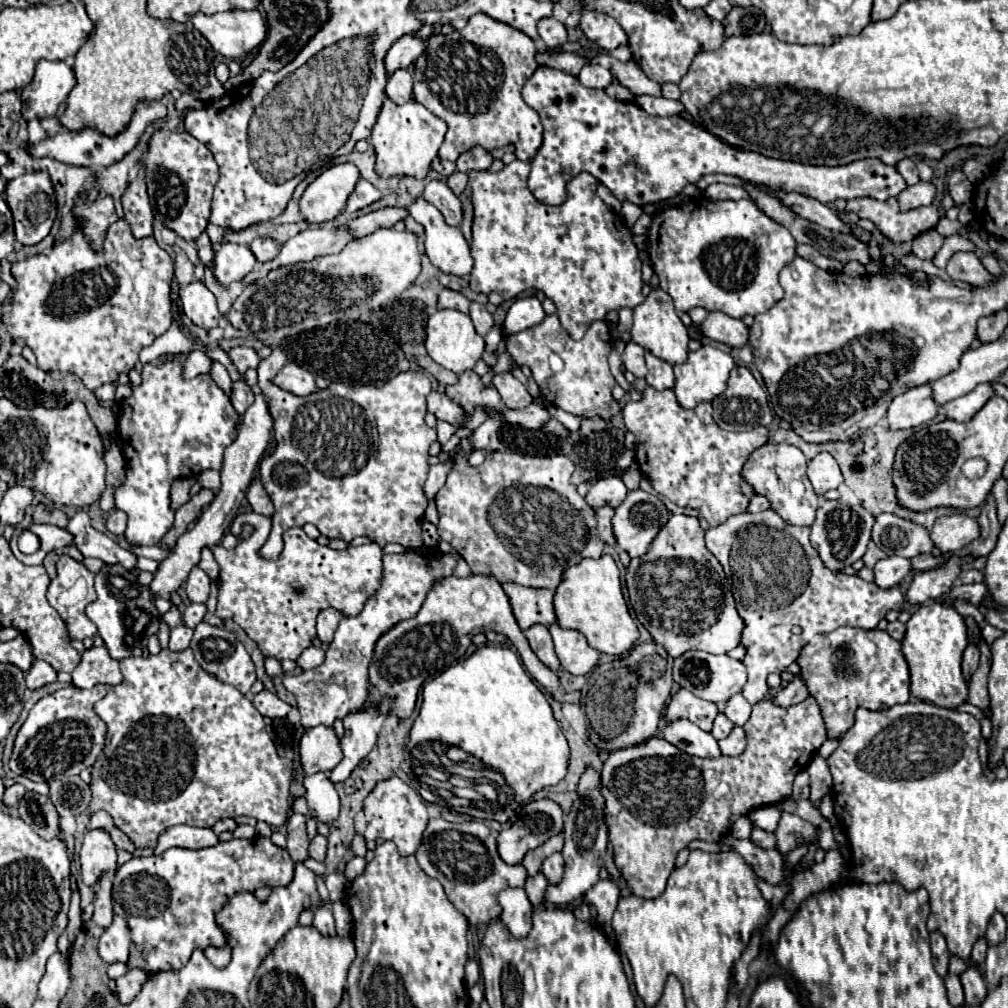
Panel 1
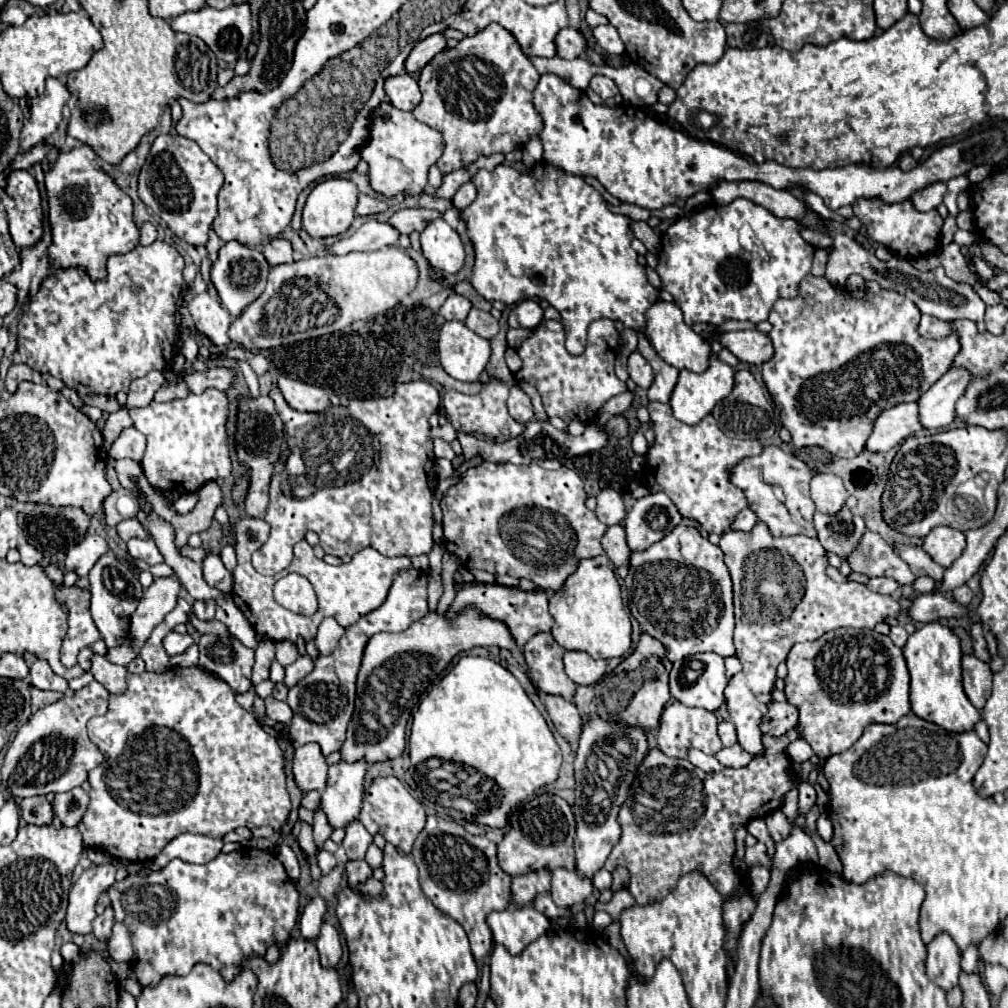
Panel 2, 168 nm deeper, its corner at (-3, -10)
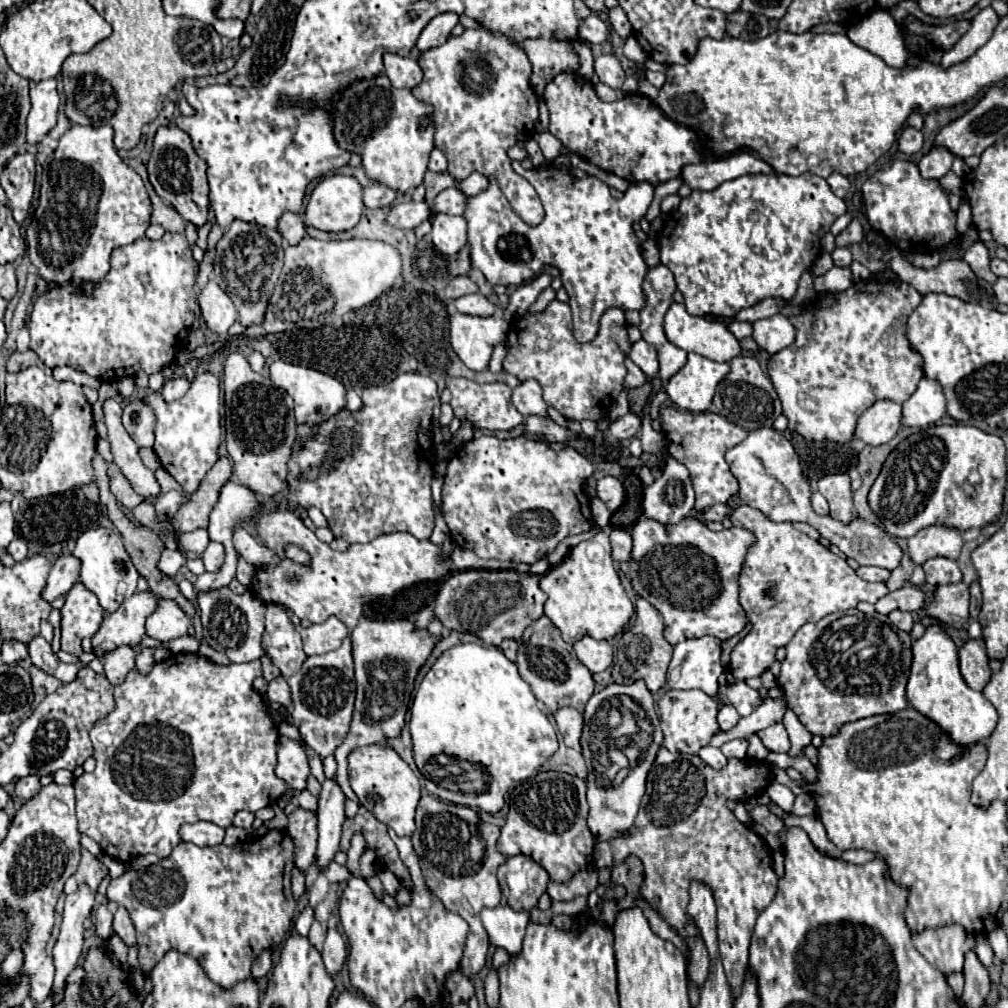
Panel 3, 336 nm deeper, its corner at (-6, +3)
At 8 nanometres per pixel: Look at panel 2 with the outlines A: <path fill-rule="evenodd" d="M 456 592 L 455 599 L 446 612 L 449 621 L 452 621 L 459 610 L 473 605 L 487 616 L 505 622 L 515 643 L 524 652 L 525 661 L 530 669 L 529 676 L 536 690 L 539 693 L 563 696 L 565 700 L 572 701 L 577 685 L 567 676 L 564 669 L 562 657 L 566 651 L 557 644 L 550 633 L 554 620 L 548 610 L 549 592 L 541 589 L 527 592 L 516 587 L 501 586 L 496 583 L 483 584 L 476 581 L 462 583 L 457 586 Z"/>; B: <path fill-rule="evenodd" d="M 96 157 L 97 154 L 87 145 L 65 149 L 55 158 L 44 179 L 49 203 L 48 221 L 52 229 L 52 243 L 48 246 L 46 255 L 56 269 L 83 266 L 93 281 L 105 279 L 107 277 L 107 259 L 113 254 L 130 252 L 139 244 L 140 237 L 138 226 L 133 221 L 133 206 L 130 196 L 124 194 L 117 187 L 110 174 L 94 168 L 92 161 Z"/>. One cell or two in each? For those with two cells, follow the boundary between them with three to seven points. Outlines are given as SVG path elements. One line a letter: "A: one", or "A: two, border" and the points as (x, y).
A: two, border (549, 633), (537, 633), (522, 649)
B: one

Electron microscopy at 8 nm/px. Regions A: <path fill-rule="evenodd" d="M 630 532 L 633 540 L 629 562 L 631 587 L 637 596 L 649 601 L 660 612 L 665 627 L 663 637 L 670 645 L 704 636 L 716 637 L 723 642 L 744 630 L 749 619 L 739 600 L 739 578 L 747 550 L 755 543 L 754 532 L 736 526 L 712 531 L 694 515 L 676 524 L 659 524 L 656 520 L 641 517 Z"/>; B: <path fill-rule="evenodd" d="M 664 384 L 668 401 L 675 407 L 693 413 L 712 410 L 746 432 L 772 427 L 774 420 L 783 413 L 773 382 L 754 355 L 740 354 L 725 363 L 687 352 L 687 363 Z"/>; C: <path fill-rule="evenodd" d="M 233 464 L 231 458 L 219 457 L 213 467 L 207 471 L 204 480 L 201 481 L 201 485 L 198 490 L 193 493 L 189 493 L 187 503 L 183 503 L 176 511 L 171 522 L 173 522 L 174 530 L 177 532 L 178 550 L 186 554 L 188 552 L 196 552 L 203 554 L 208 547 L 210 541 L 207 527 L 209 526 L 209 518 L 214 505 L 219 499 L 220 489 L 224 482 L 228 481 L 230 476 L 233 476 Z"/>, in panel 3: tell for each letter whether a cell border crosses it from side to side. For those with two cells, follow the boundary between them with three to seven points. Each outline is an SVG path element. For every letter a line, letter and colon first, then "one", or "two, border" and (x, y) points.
A: one
B: two, border (729, 363), (728, 372), (717, 383), (715, 388), (710, 406), (711, 409)
C: two, border (206, 529), (197, 528), (178, 534)

